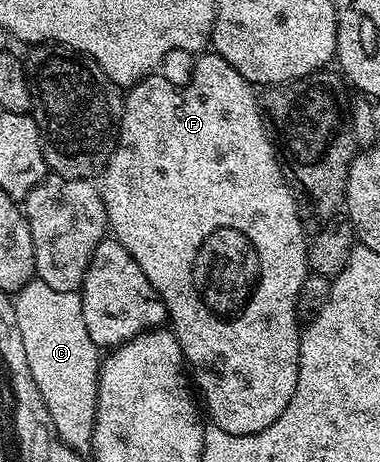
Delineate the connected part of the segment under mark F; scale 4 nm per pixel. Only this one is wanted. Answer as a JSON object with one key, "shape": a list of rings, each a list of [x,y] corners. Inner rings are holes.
{"shape":[[[202,53],[197,56],[197,59],[198,64],[194,67],[194,76],[191,77],[190,84],[183,91],[176,84],[161,79],[158,73],[151,74],[129,88],[122,108],[122,129],[118,132],[118,147],[114,150],[114,156],[111,157],[110,164],[101,176],[103,179],[102,183],[100,182],[100,190],[102,199],[106,202],[108,227],[113,238],[122,243],[124,249],[128,249],[128,253],[144,269],[144,275],[148,277],[152,289],[162,298],[162,304],[166,307],[169,320],[172,323],[174,321],[172,330],[178,336],[178,343],[182,346],[185,362],[189,366],[190,363],[194,366],[192,379],[196,387],[196,382],[198,382],[199,388],[197,387],[197,390],[200,392],[200,399],[204,404],[204,411],[208,419],[208,414],[210,414],[209,422],[233,435],[255,435],[257,431],[263,431],[265,427],[272,425],[276,421],[276,417],[280,417],[280,413],[286,408],[296,389],[298,345],[300,342],[298,290],[308,274],[306,262],[308,235],[305,235],[307,232],[304,230],[304,219],[300,214],[295,192],[280,166],[275,144],[274,147],[270,144],[272,135],[268,130],[268,123],[264,118],[259,96],[257,94],[254,96],[255,88],[217,53]],[[212,237],[220,237],[222,243],[220,243],[218,251],[212,255],[212,261],[208,261],[208,267],[204,269],[204,273],[198,269],[198,263],[196,263],[198,283],[194,281],[190,285],[192,257]]]}

